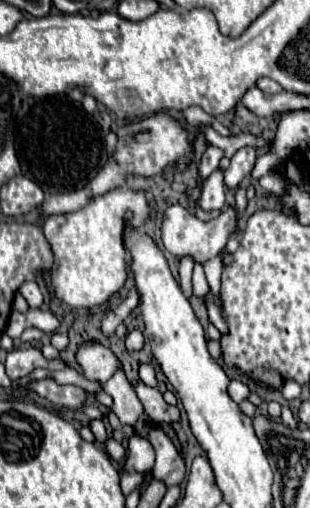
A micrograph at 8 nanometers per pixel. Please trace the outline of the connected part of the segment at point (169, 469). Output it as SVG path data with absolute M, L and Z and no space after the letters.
M145 423L143 427L143 437L153 445L155 449L155 467L153 467L153 477L163 481L167 487L171 485L181 485L185 479L185 463L179 457L177 447L173 441L165 435L161 427L151 427Z

